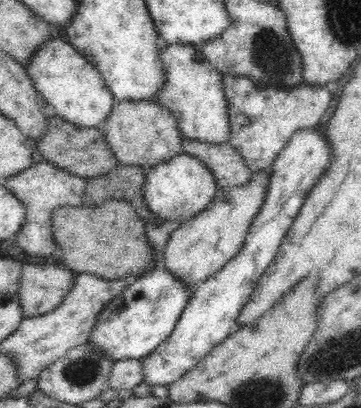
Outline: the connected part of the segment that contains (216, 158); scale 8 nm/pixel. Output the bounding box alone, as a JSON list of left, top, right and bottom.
[183,137,253,187]

